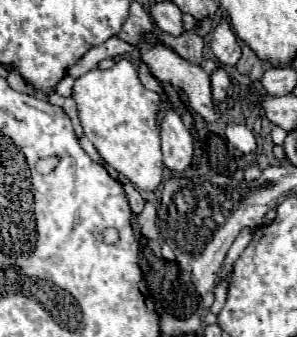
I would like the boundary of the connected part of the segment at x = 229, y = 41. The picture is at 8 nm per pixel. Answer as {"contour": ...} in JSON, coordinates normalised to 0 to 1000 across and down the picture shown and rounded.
{"contour":[[[741,56],[717,92],[707,136],[734,181],[754,193],[791,196],[811,172],[815,151],[798,131],[798,113],[774,74],[751,56]]]}

